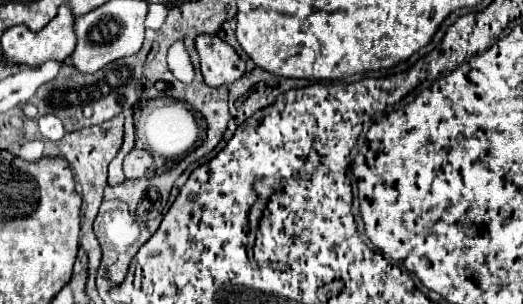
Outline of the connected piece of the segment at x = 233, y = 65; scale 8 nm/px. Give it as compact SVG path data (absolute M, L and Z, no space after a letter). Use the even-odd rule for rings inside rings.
M200 34L196 38L196 48L200 54L200 70L208 86L230 86L242 78L246 70L244 60L220 36Z

